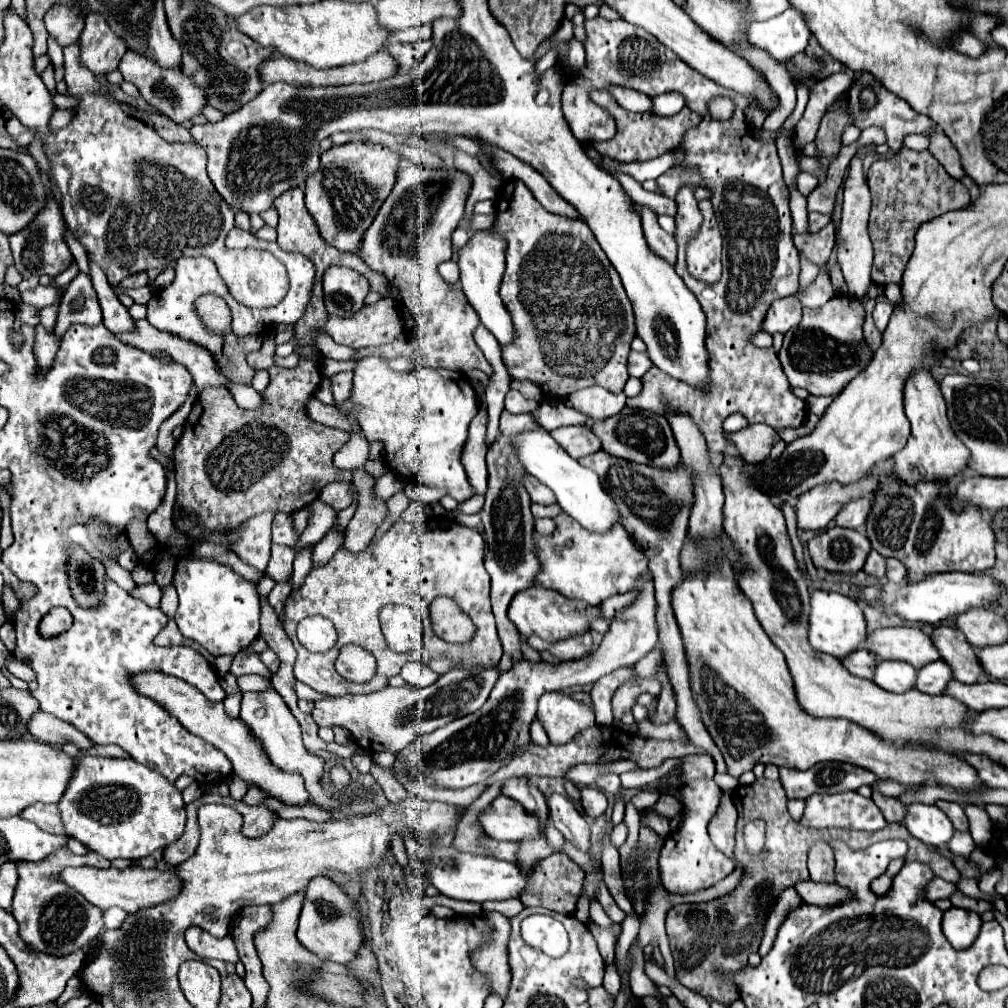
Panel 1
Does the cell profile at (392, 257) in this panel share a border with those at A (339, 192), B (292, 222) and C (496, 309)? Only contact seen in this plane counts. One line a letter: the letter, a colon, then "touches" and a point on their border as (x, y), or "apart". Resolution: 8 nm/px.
A: touches (380, 207)
B: touches (371, 267)
C: touches (470, 305)

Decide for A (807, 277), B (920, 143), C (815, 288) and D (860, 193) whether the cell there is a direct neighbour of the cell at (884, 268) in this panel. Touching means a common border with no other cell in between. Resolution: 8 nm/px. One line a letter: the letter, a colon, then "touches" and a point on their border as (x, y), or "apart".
A: apart
B: touches (915, 149)
C: apart
D: touches (868, 231)

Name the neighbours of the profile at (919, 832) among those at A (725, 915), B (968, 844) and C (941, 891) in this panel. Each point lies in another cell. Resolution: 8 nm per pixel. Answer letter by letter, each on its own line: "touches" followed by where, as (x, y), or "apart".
A: touches (916, 837)
B: touches (949, 838)
C: apart

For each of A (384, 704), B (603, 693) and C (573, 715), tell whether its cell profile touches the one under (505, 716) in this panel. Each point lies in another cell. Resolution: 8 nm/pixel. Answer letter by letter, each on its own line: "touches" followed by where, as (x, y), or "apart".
A: touches (472, 711)
B: touches (609, 673)
C: touches (543, 694)

